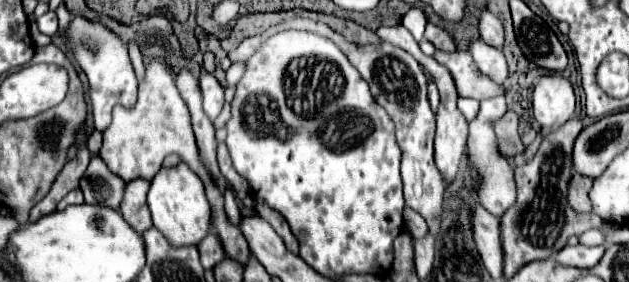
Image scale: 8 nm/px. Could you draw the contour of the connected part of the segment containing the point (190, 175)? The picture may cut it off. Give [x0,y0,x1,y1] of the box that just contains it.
[147,161,211,247]

